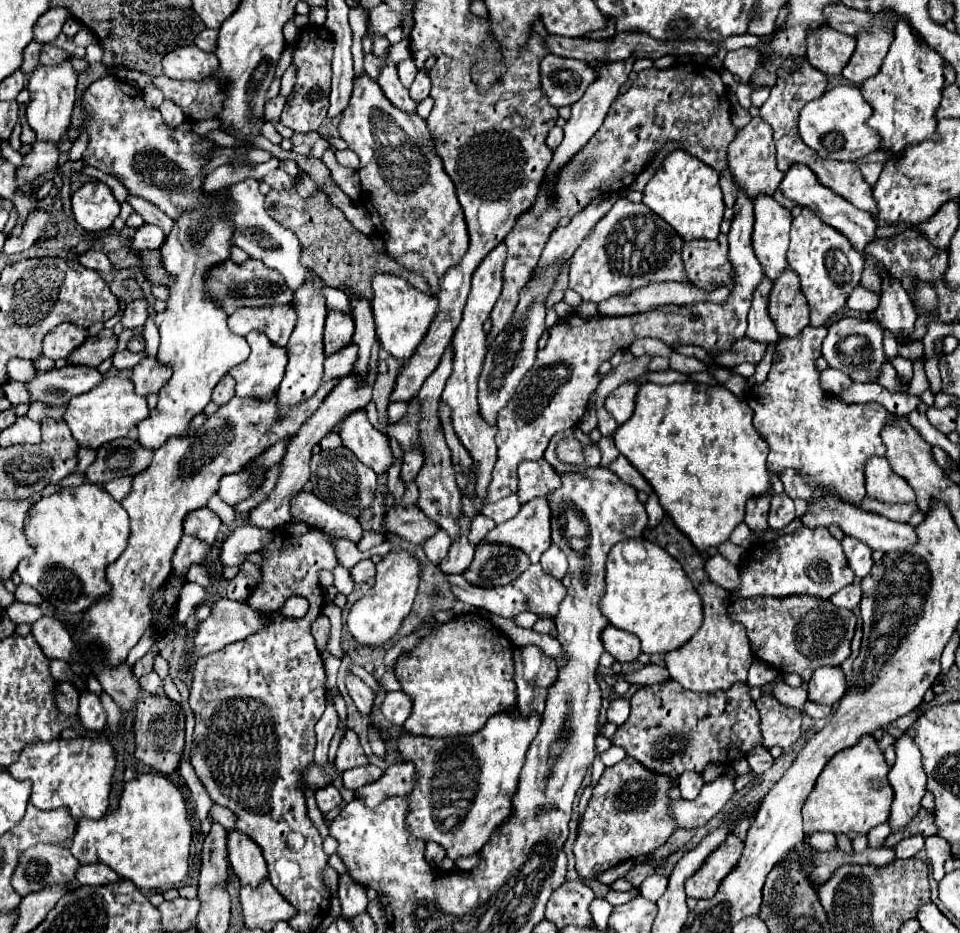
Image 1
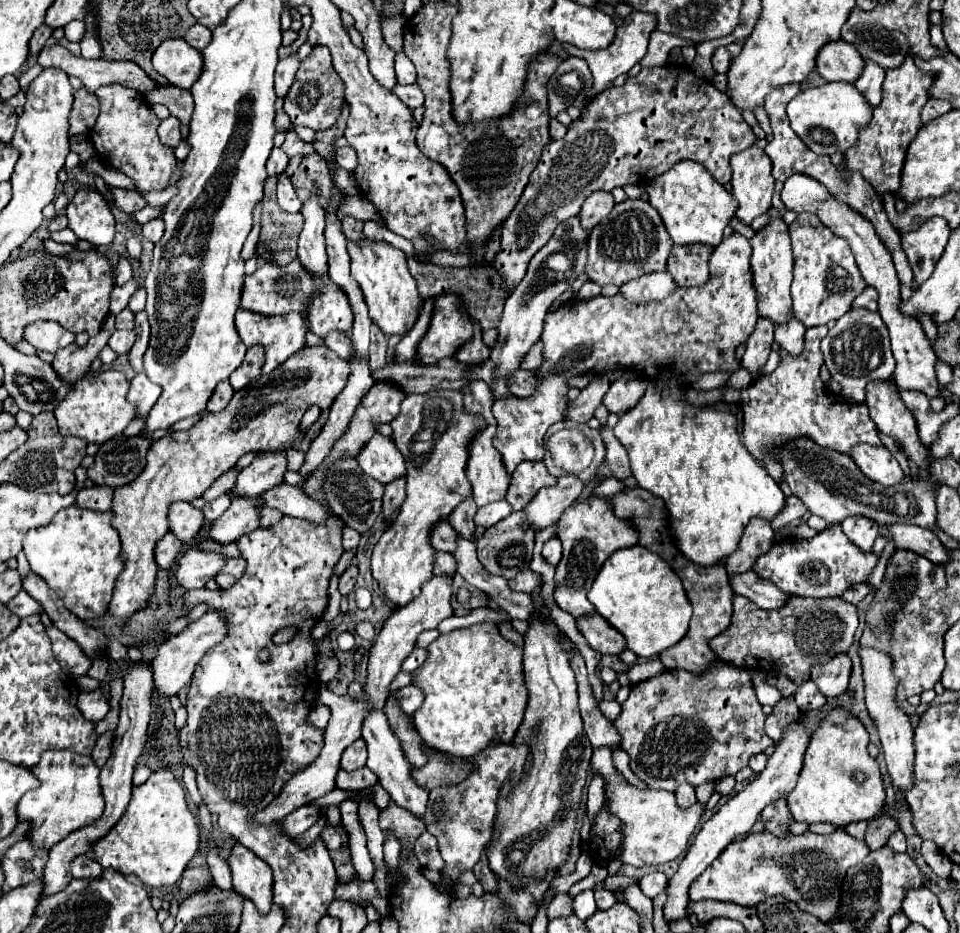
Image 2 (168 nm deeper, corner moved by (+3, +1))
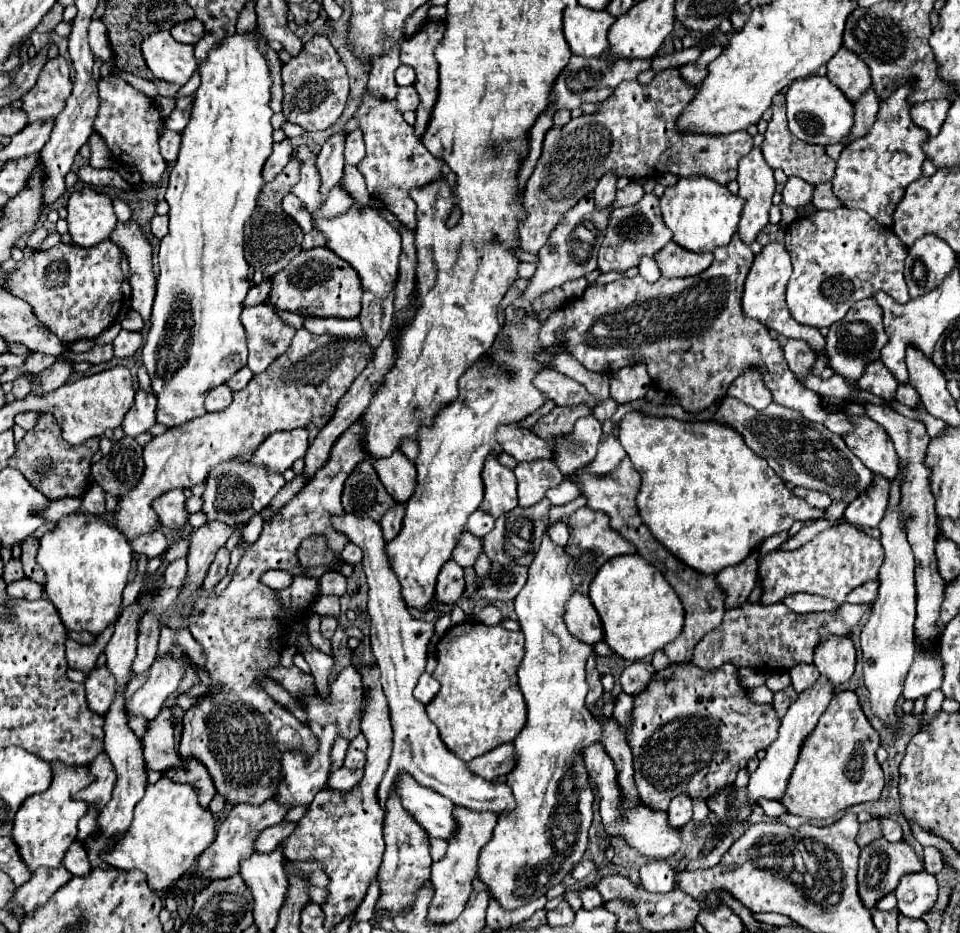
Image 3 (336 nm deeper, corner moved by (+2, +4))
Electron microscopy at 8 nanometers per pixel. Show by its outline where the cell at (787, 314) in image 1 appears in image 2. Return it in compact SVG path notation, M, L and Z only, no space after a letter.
M790 313L788 321L776 325L776 331L774 331L774 333L776 333L778 345L780 345L784 351L788 351L788 353L792 353L792 355L798 355L798 353L802 351L802 347L804 347L804 331L806 331L804 323L800 323L800 321L794 317L794 313Z

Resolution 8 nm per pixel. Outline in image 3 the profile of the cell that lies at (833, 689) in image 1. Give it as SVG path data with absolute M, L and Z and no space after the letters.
M829 636L815 648L815 666L835 686L847 682L855 670L855 646L849 636Z

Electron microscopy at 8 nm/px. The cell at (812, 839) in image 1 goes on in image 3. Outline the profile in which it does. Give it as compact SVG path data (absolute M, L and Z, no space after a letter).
M759 800L757 802L761 808L763 808L763 812L769 816L769 818L779 818L779 816L783 816L785 814L785 808L783 808L783 804L781 802L773 802L773 800Z

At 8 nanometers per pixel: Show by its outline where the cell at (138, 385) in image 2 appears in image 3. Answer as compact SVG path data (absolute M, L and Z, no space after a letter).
M137 390L135 404L123 420L123 432L133 438L147 432L155 424L155 406L157 406L157 398L153 394L145 394L143 390Z

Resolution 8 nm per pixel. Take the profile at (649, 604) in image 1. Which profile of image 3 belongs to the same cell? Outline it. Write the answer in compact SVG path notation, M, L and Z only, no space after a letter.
M637 554L607 560L589 586L589 598L601 616L603 640L625 660L641 660L675 640L683 630L683 604L661 570Z

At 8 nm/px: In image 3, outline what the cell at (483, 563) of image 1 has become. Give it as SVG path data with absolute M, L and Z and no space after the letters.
M543 498L535 506L529 506L529 508L517 506L513 512L507 512L505 516L501 516L495 522L495 528L483 538L483 550L489 556L489 560L499 562L503 566L509 566L513 562L521 564L521 566L529 566L531 560L535 558L537 548L541 544L541 538L543 538L543 534L547 530L549 508L551 508L551 502L547 498Z

